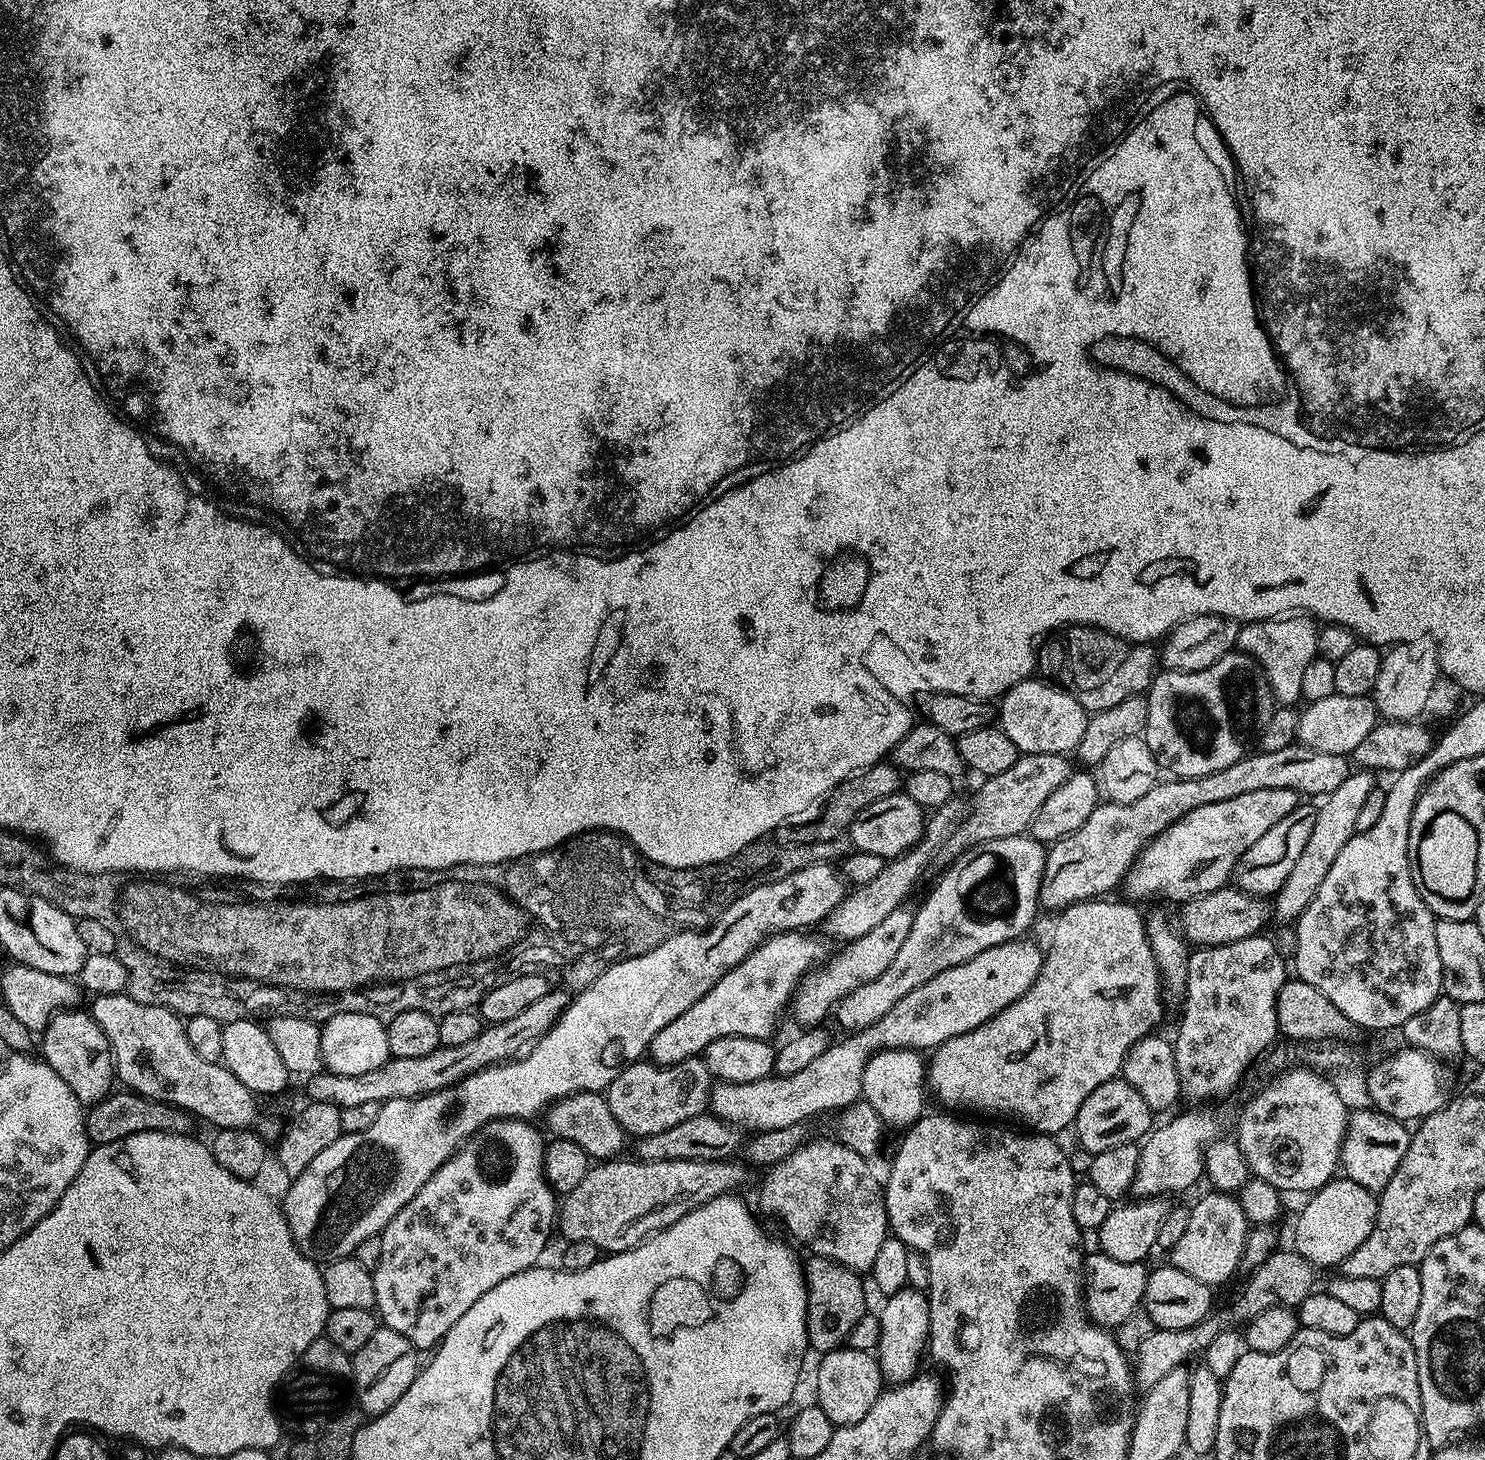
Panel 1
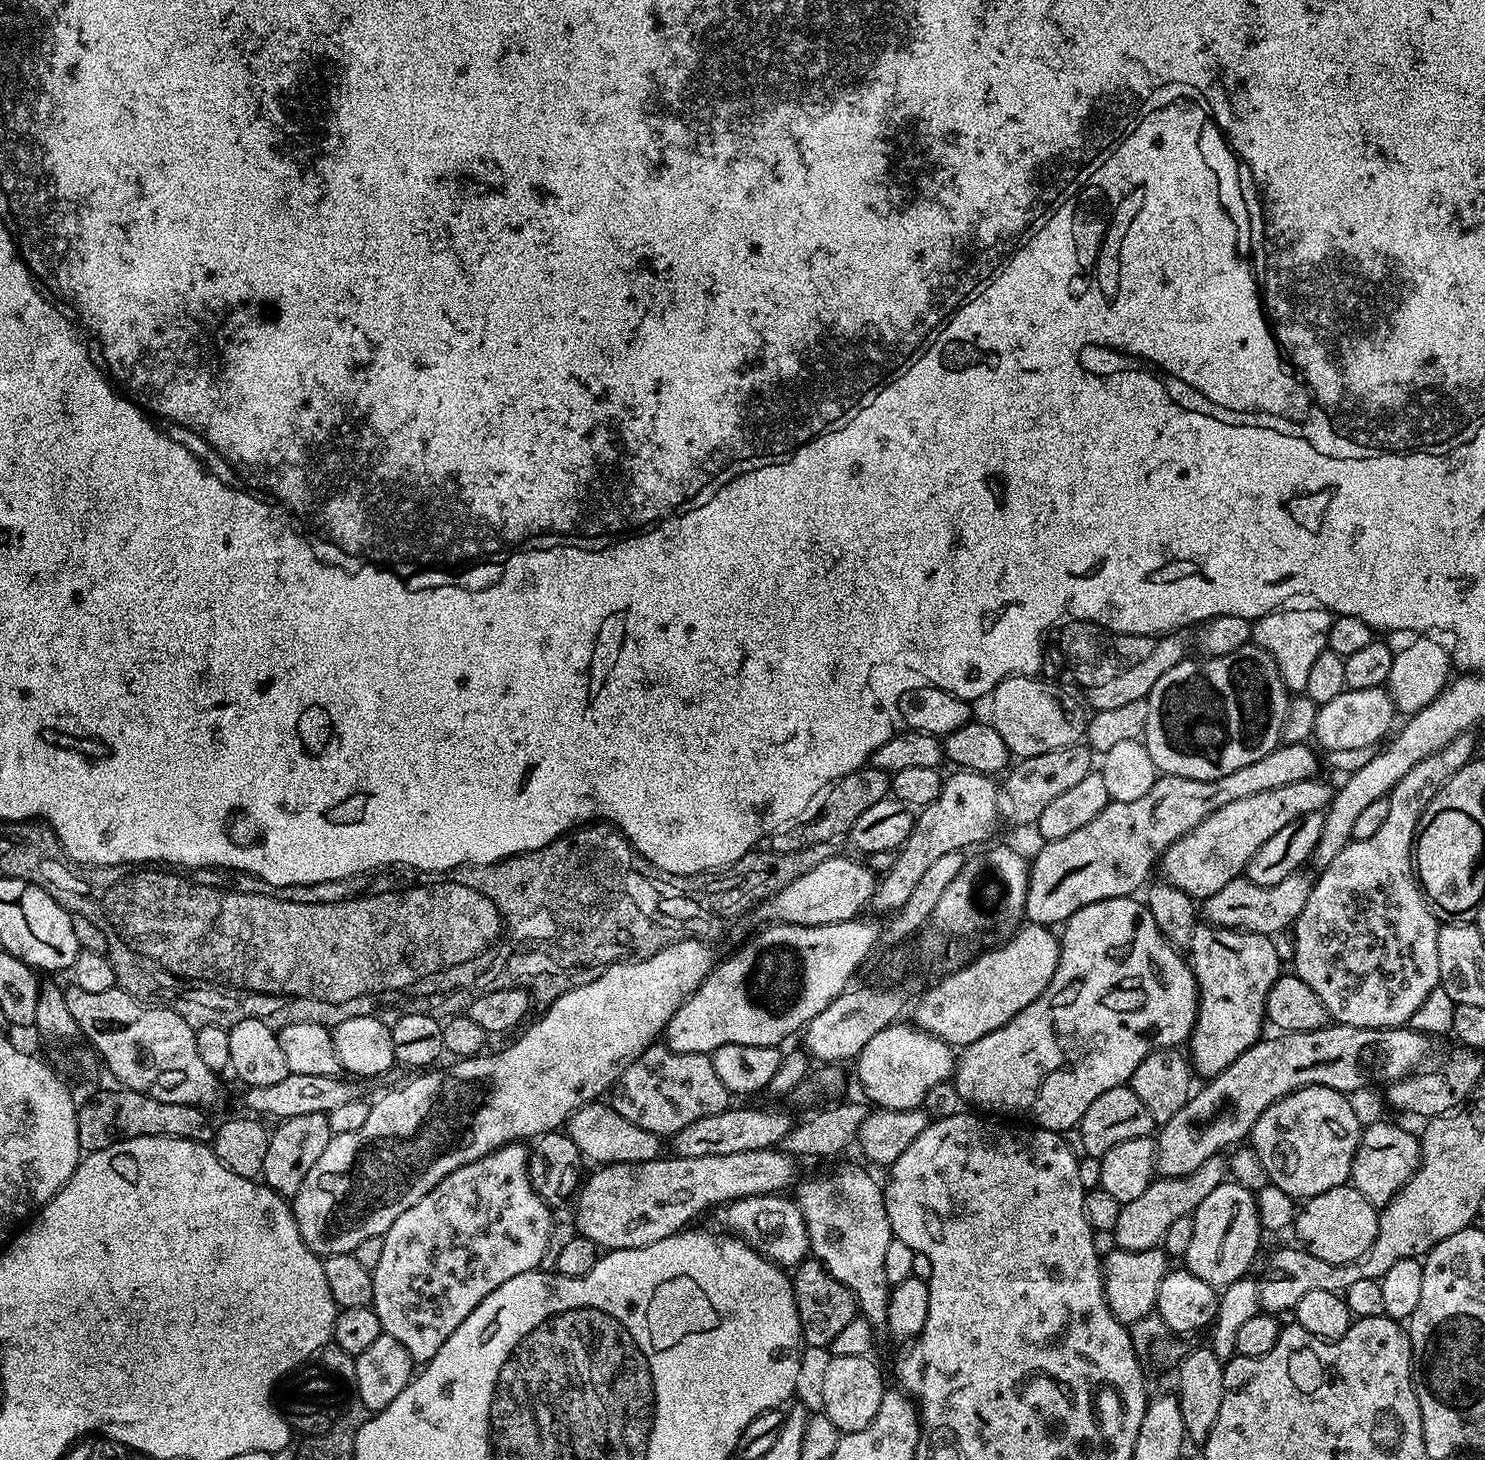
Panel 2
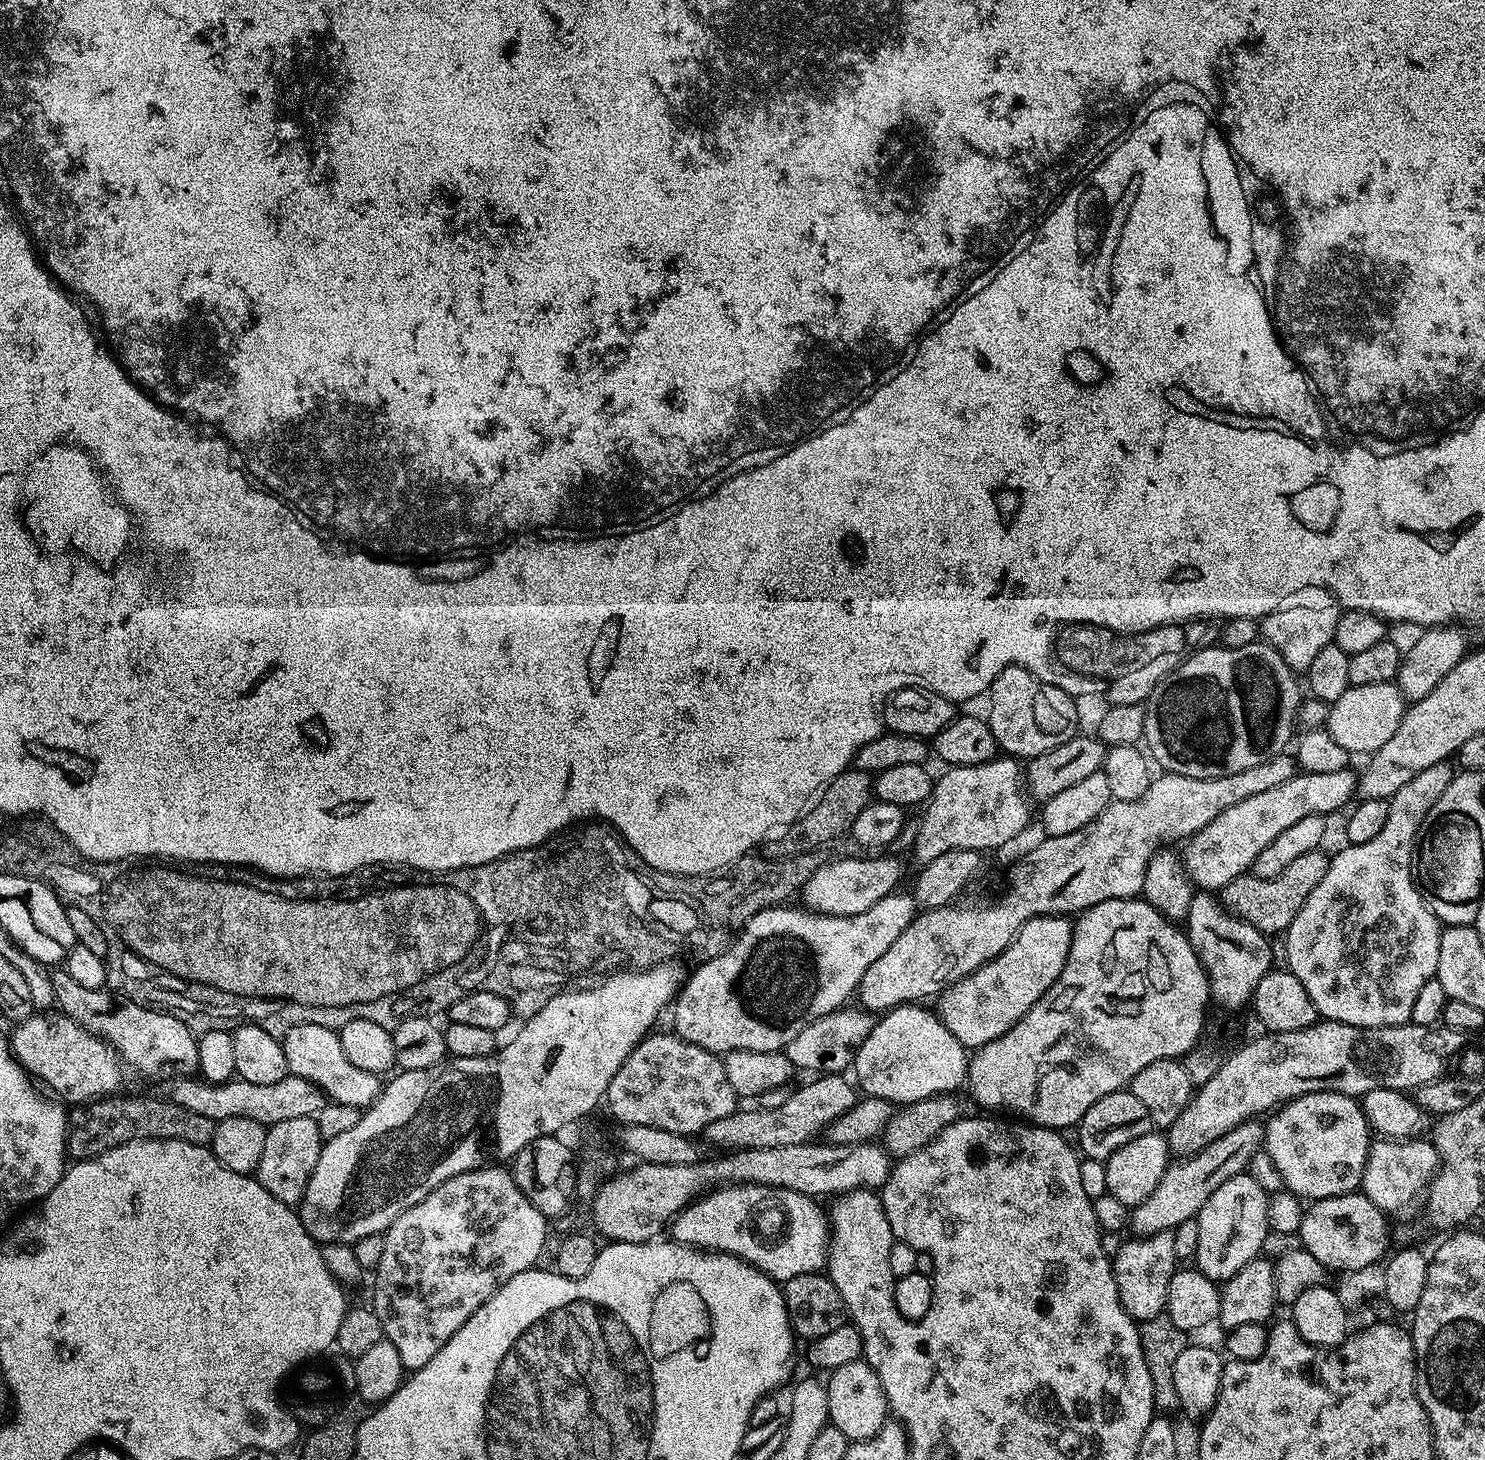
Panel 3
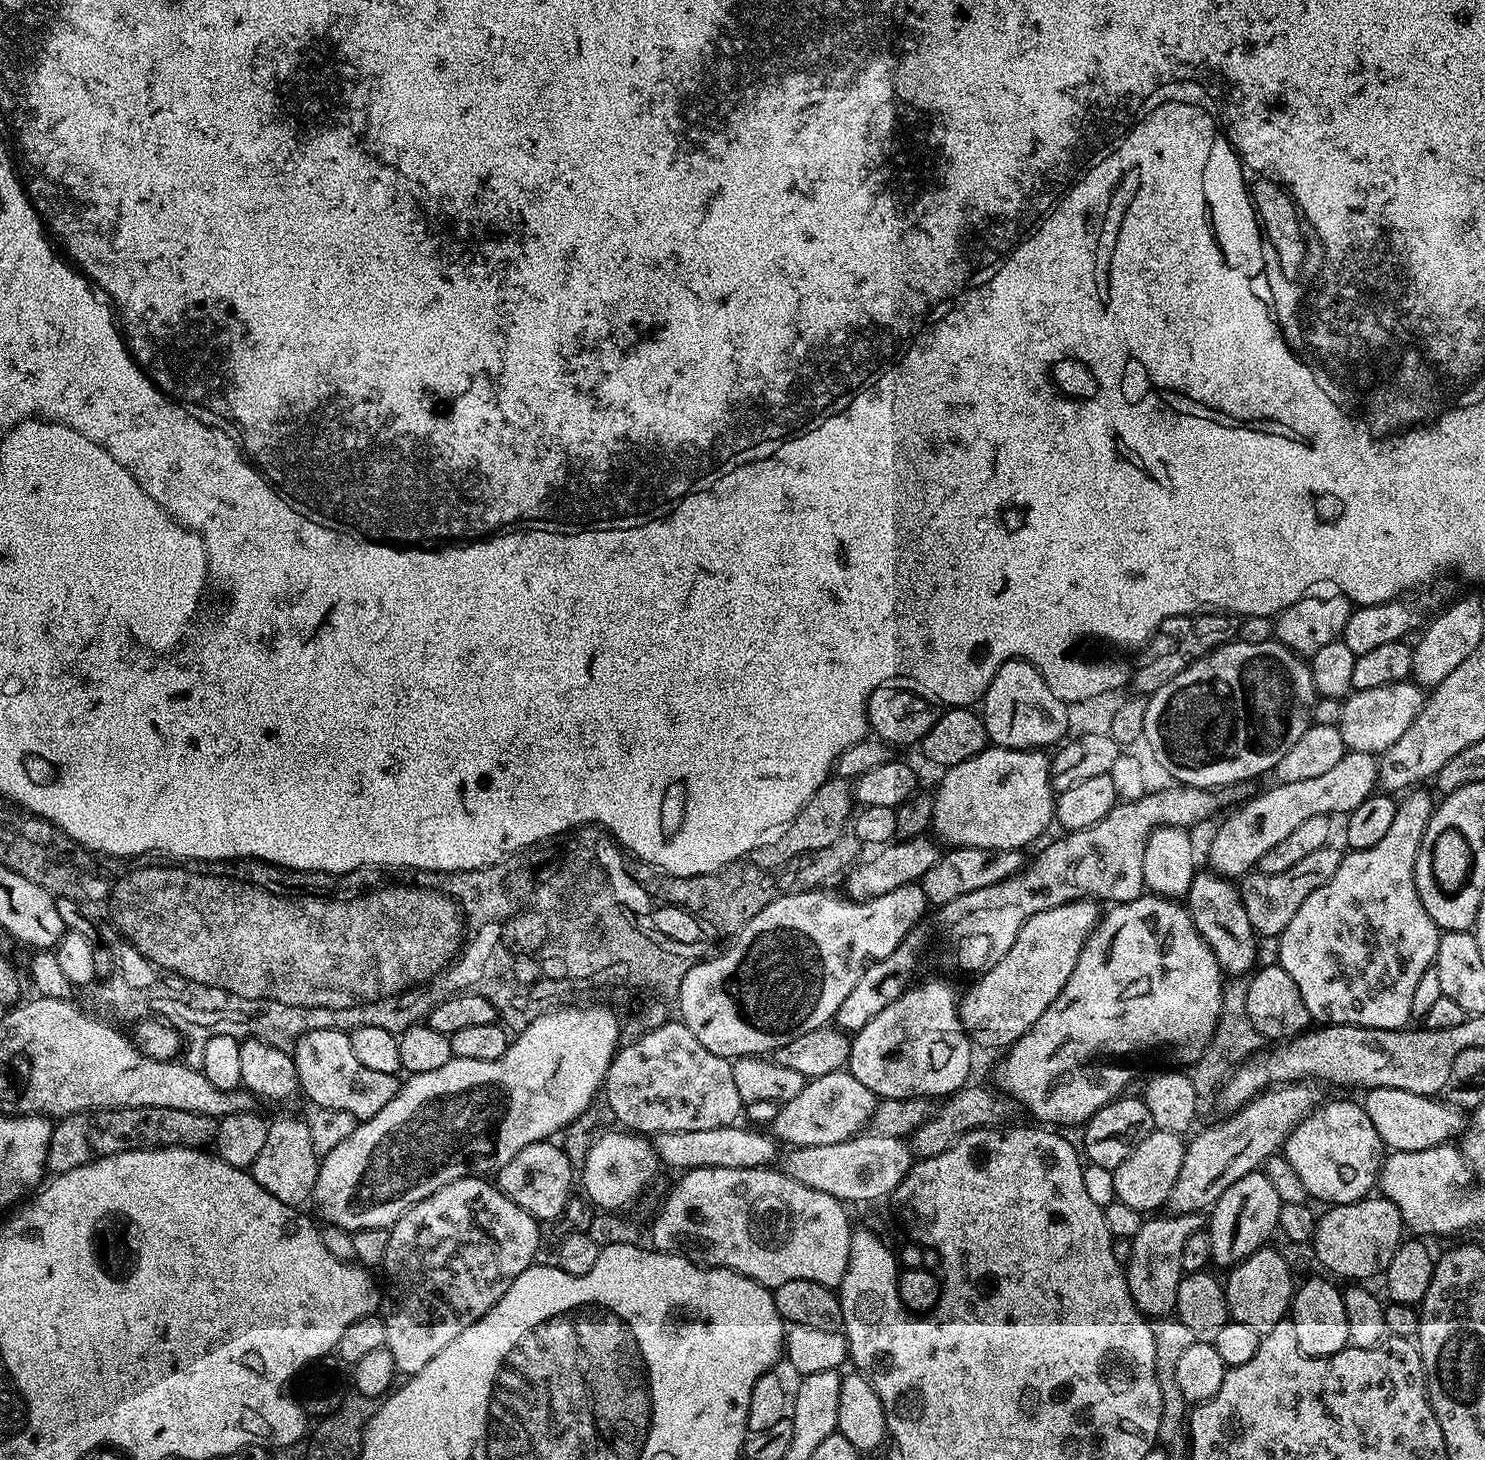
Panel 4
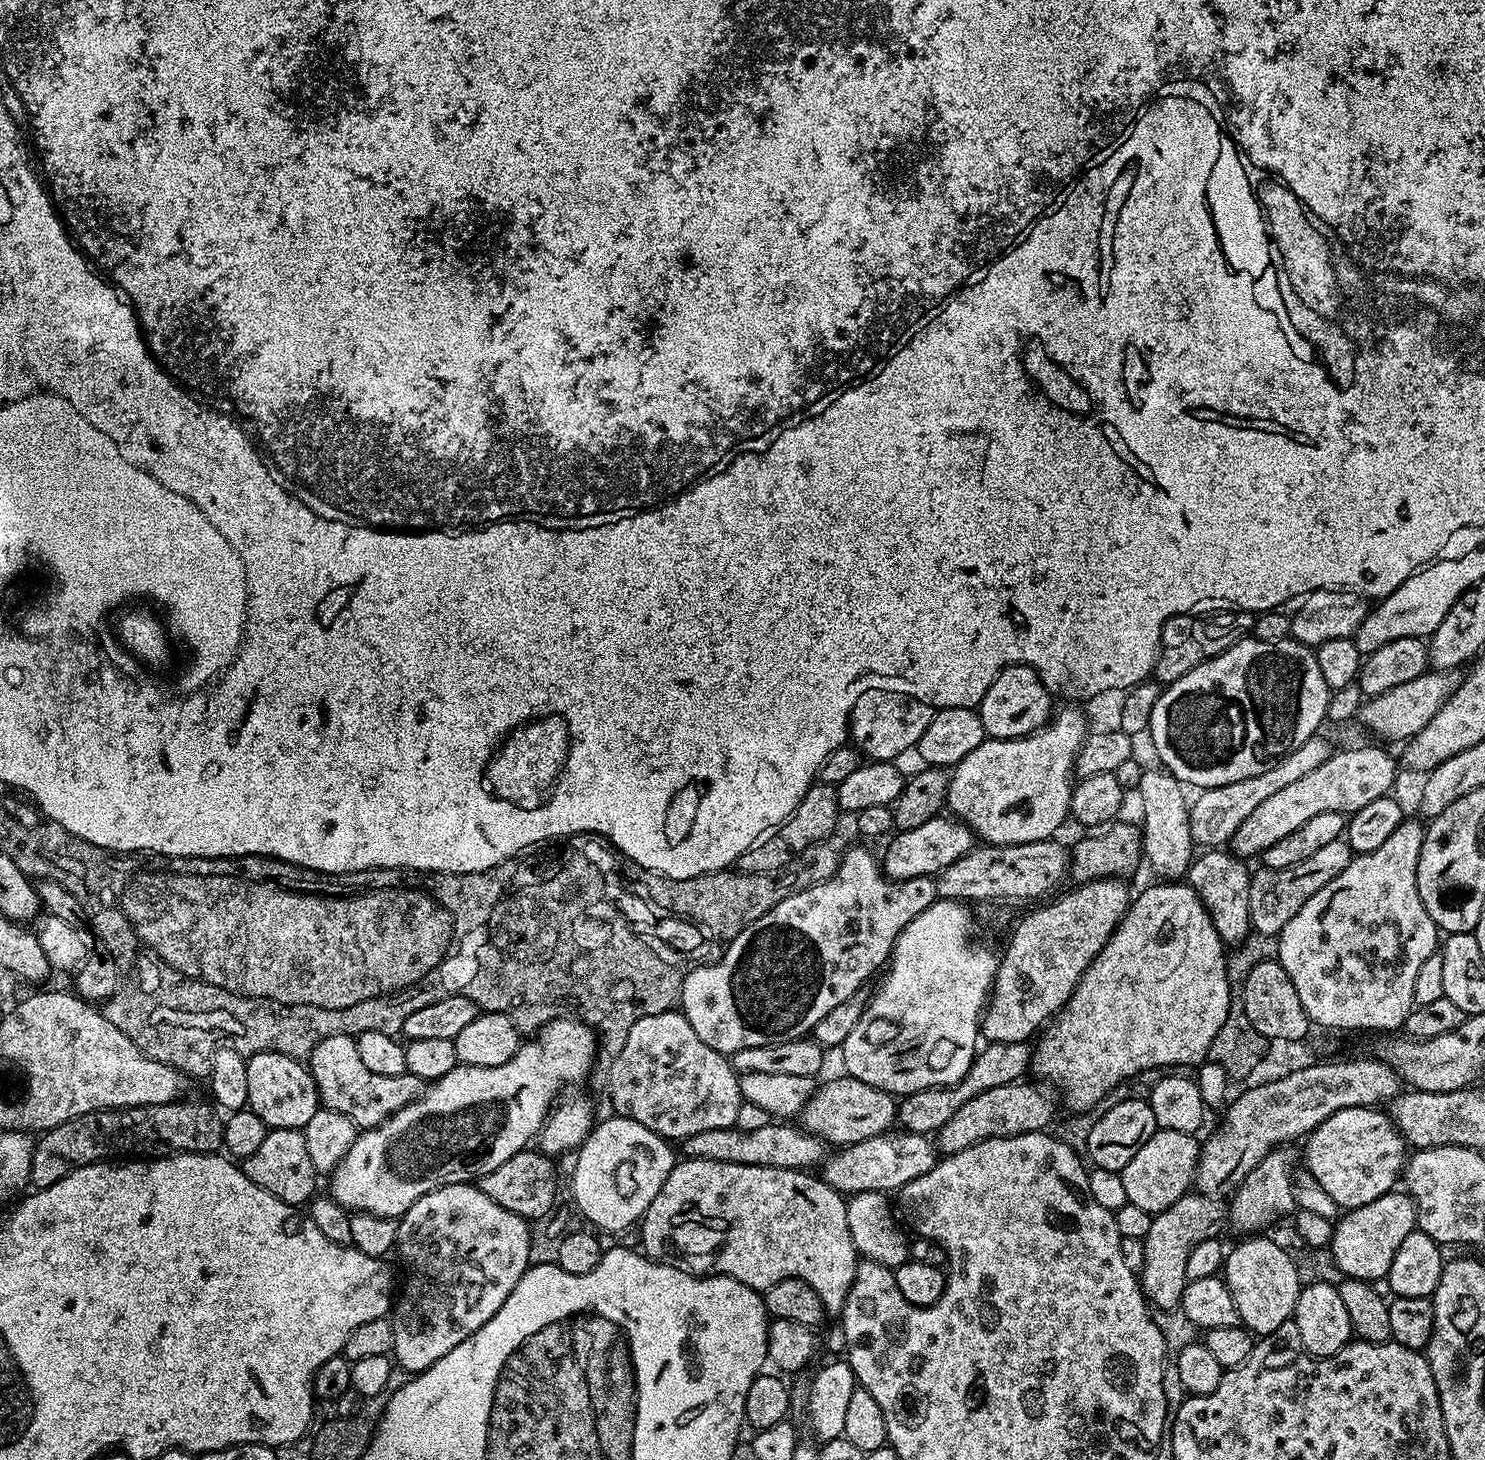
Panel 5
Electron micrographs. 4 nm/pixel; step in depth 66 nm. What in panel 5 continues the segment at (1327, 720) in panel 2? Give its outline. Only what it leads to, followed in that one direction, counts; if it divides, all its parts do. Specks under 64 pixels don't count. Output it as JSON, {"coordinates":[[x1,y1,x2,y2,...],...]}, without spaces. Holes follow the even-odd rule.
{"coordinates":[[1429,670,1411,682,1402,682,1402,686,1394,686,1394,690,1386,690,1386,694,1365,699,1358,713,1359,723,1364,723,1376,736,1384,740,1411,740,1434,714,1448,700,1448,696,1460,685,1461,673,1456,670]]}

